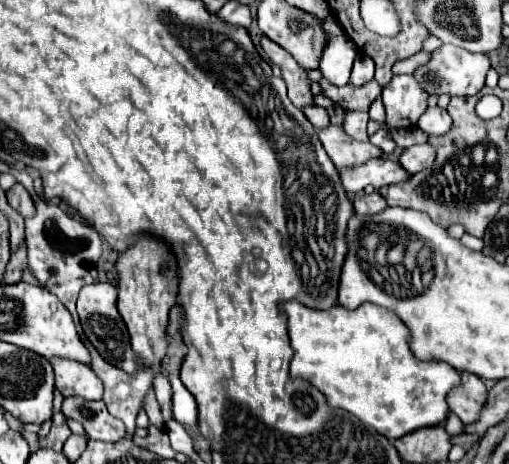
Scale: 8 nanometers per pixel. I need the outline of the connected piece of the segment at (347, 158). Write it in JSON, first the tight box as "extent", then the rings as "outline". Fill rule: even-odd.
{"extent":[318,124,382,168],"outline":[[[328,124],[326,128],[318,130],[318,138],[328,152],[330,160],[336,168],[358,166],[370,158],[382,156],[382,150],[370,142],[356,142],[352,140],[340,126]]]}

